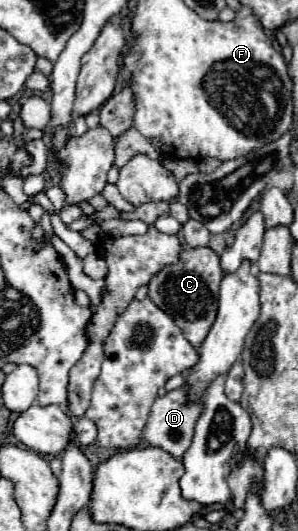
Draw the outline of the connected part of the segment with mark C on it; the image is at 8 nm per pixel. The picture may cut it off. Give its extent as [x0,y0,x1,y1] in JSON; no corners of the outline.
[149,248,223,348]

